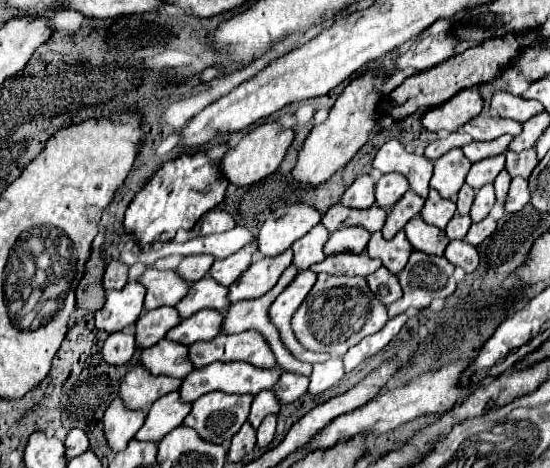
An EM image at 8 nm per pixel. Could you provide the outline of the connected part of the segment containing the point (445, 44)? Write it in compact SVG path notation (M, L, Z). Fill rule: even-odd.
M436 21L428 31L430 31L430 39L424 41L420 47L410 49L402 55L398 55L396 59L396 71L404 71L404 69L414 69L414 71L426 71L442 61L446 61L448 57L452 57L454 47L458 43L458 39L450 37L446 31L446 25L450 25L448 21Z

